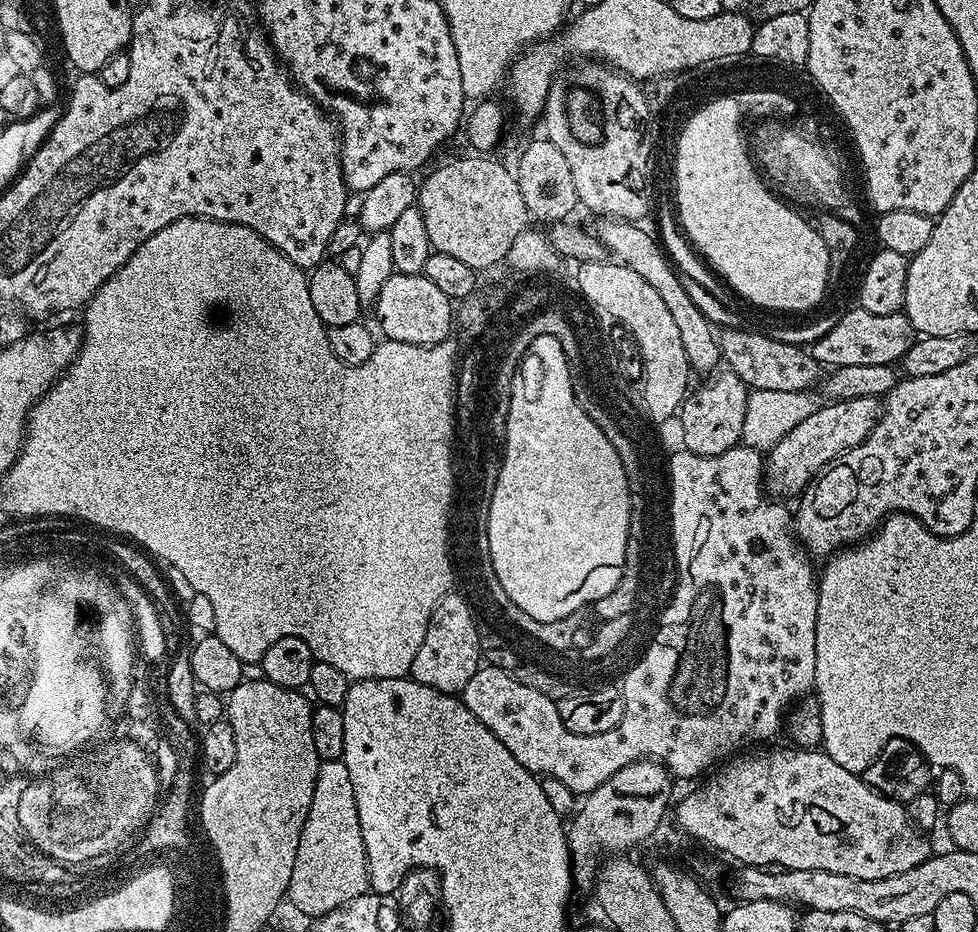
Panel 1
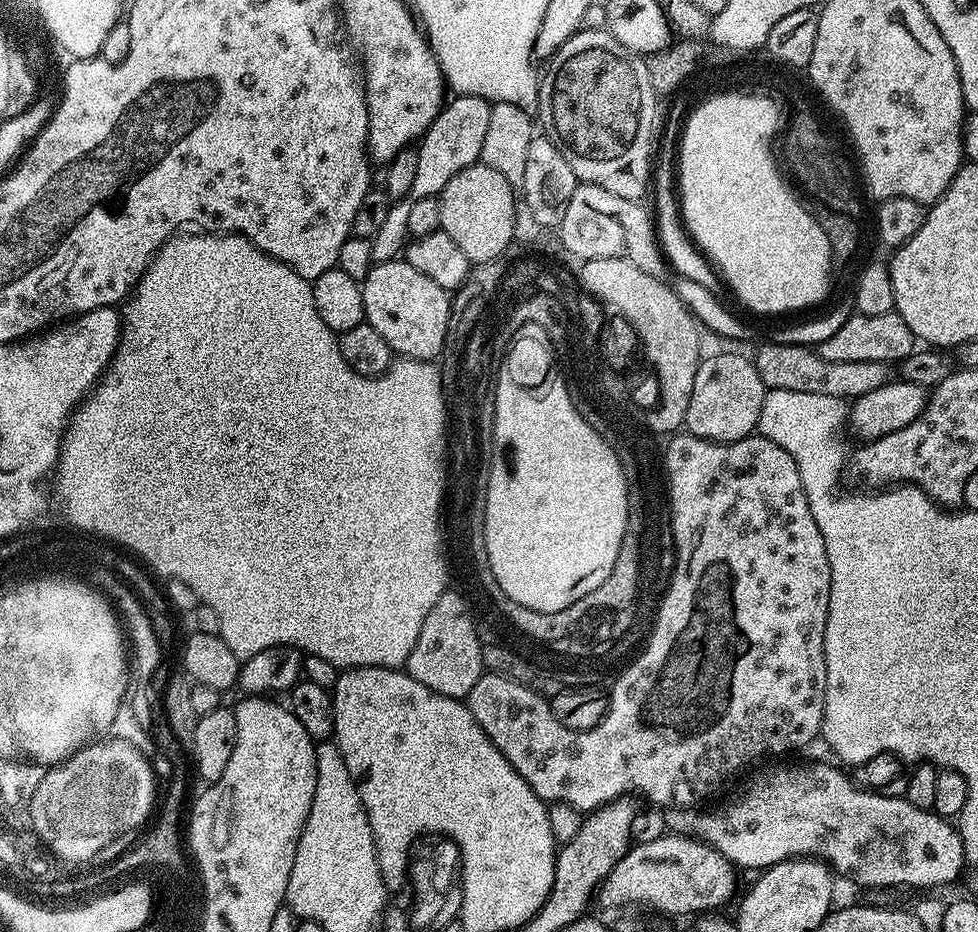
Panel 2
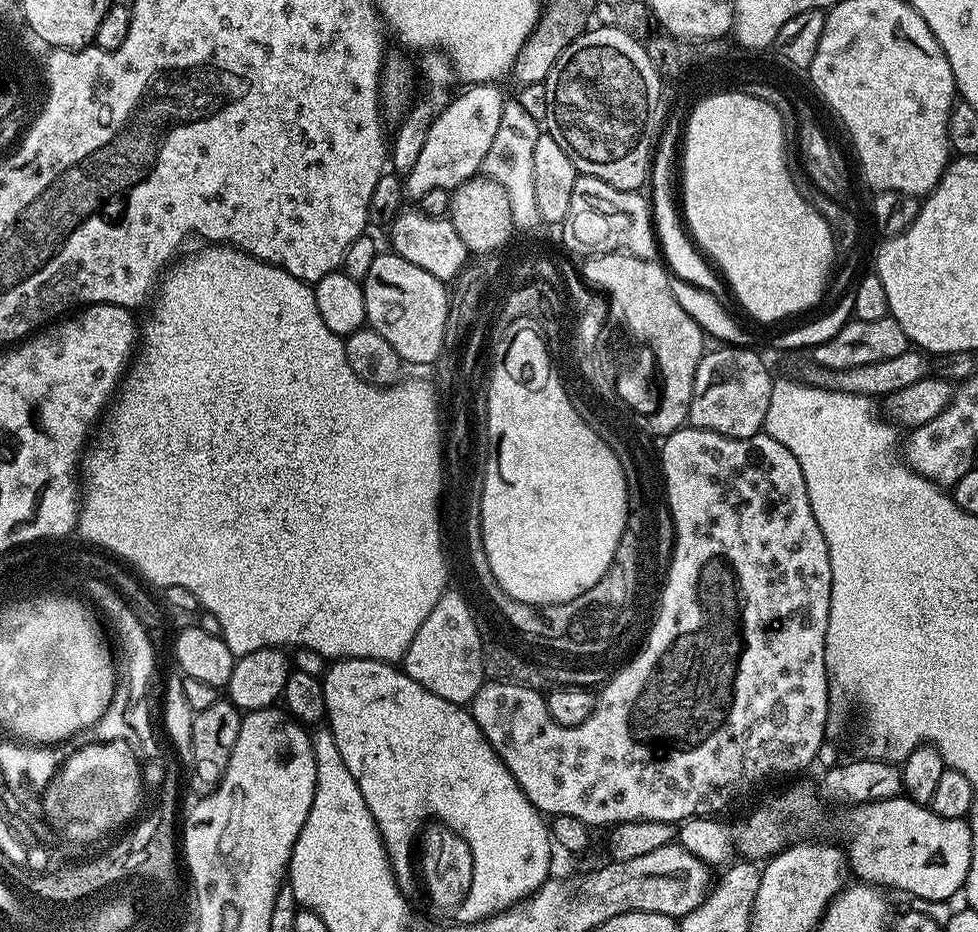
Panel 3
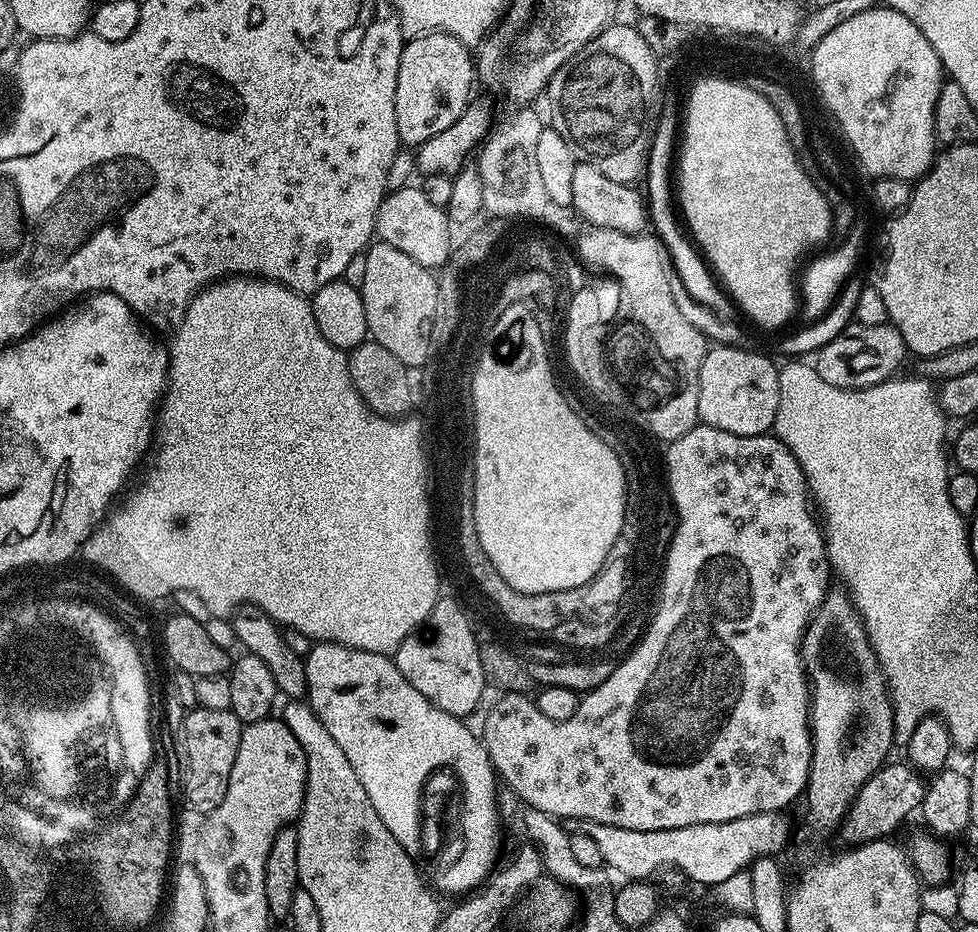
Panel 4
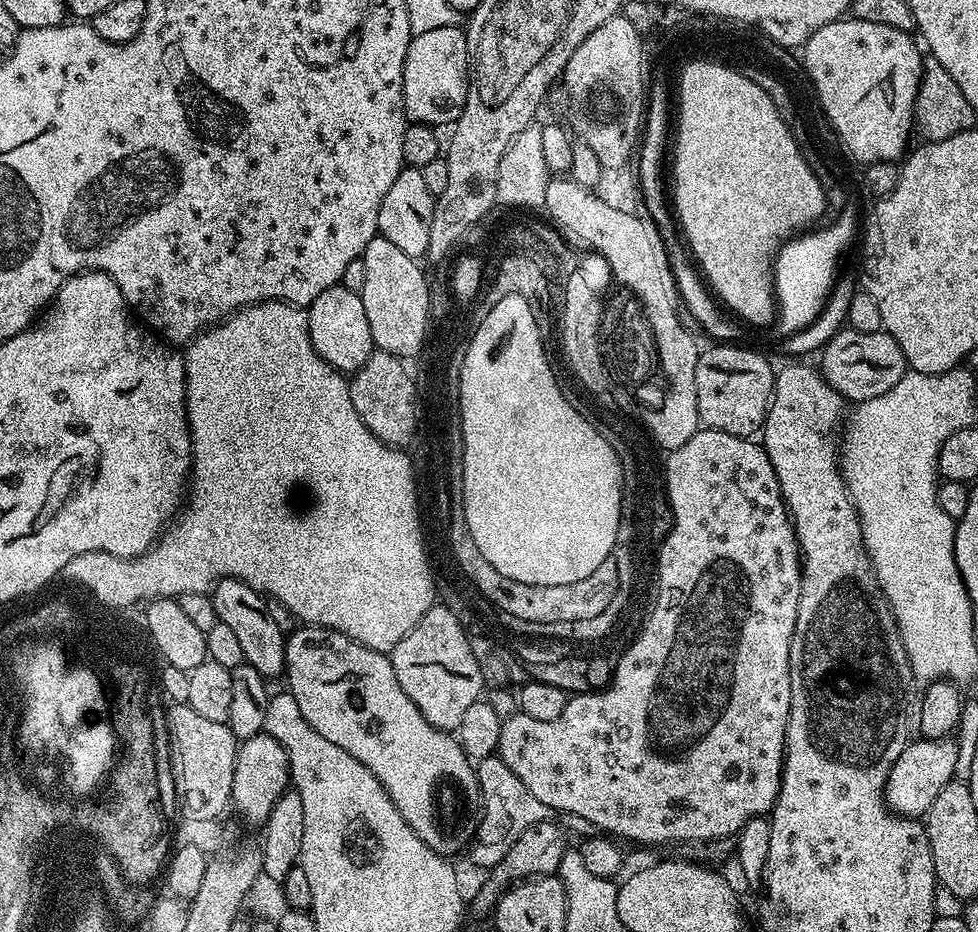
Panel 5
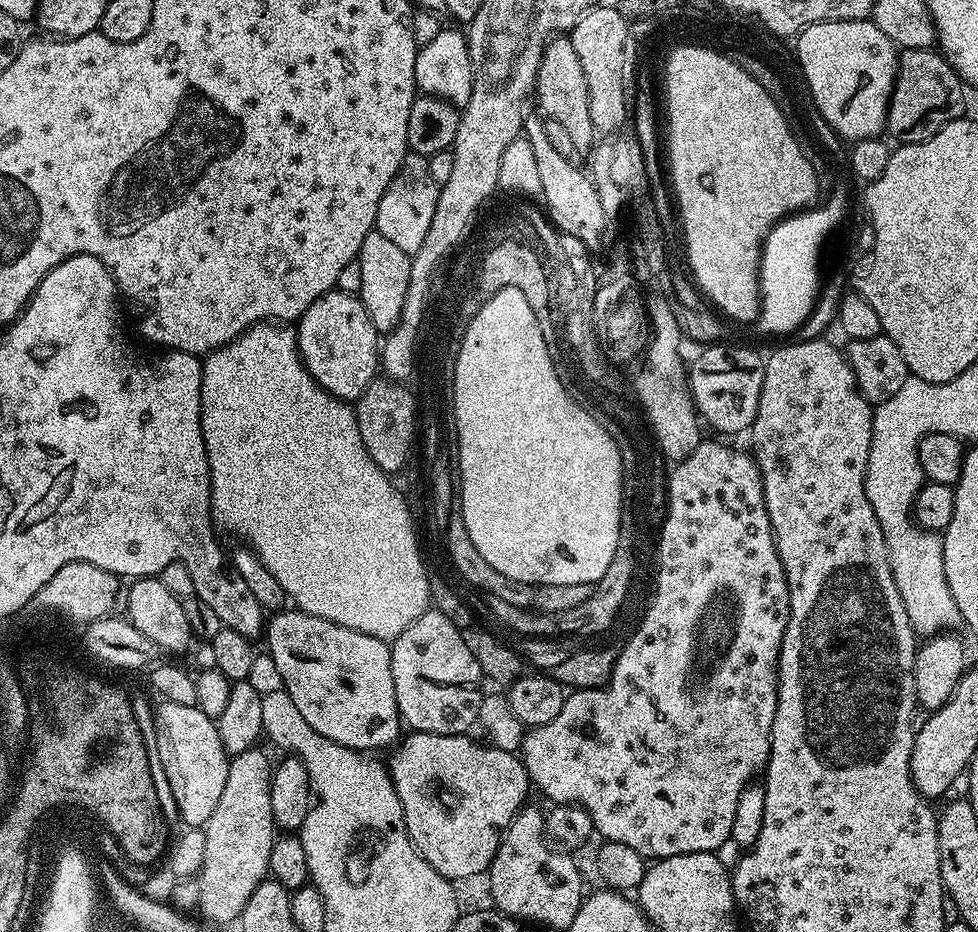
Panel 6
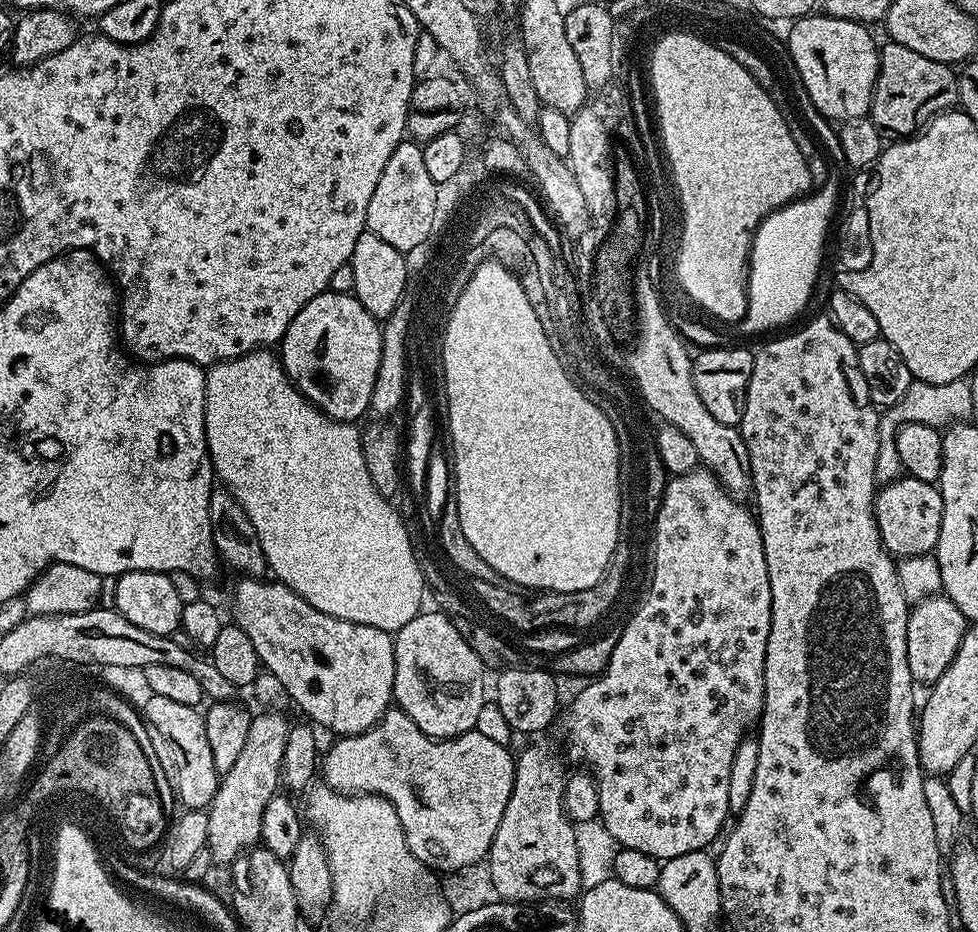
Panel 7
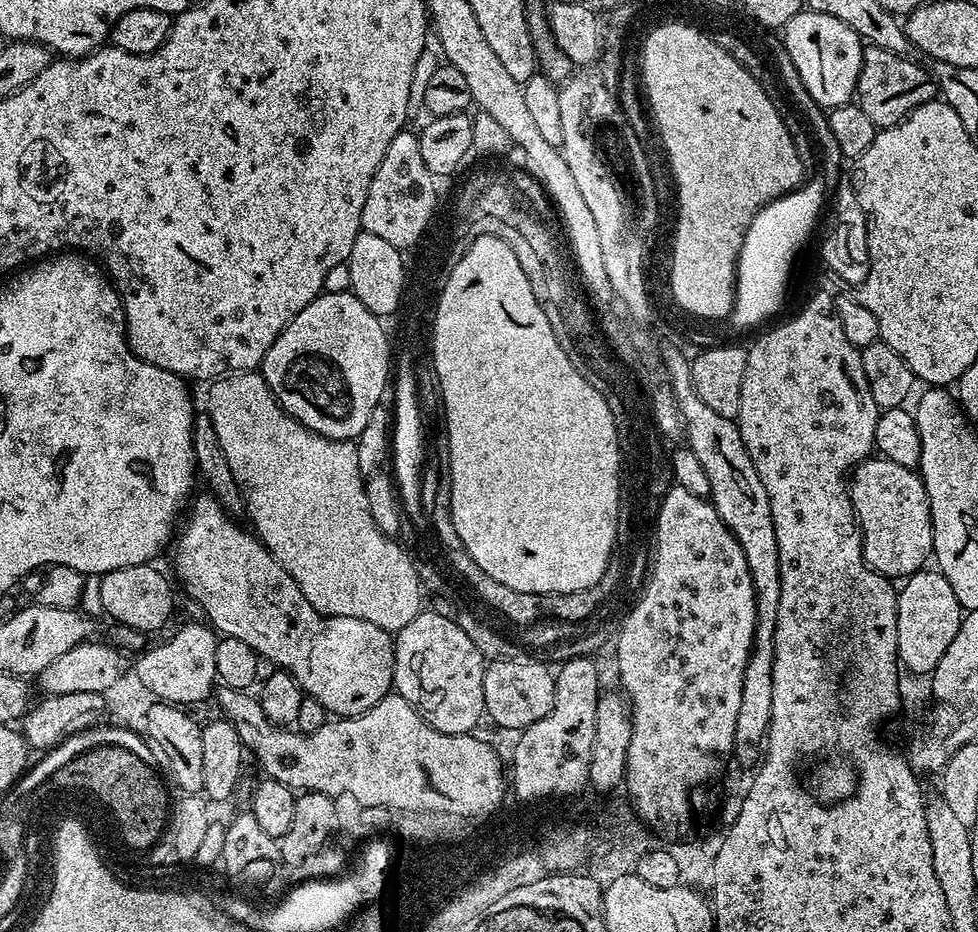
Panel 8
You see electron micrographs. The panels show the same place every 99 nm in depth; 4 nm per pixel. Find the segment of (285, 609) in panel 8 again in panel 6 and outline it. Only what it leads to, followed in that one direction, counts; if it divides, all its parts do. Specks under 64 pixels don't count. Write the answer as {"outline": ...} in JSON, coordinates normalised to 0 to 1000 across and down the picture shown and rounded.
{"outline":[[[287,655],[277,662],[272,670],[272,683],[274,682],[274,700],[278,703],[278,712],[282,716],[282,721],[286,724],[289,741],[297,745],[297,749],[301,749],[301,758],[305,758],[305,762],[309,765],[309,770],[313,770],[313,775],[317,775],[317,779],[321,779],[321,783],[325,783],[325,788],[329,788],[329,792],[337,792],[337,796],[346,796],[355,803],[363,803],[365,805],[376,805],[372,803],[395,803],[400,804],[402,799],[410,793],[411,774],[409,771],[409,763],[407,762],[407,753],[403,745],[403,723],[401,722],[401,697],[398,688],[388,687],[378,680],[370,680],[366,676],[358,676],[349,670],[337,667],[333,663],[325,663],[316,657],[306,655]]]}

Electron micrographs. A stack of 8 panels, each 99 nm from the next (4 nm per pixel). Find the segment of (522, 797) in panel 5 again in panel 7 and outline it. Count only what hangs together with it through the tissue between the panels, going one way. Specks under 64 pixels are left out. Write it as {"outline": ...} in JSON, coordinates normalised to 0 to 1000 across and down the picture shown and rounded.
{"outline":[[[400,759],[393,765],[392,770],[376,784],[372,784],[368,789],[352,790],[342,794],[342,798],[336,803],[334,809],[330,810],[327,818],[328,832],[331,830],[330,840],[348,850],[352,853],[382,853],[395,855],[407,871],[408,882],[411,883],[411,891],[415,896],[415,906],[419,910],[419,914],[423,916],[428,924],[431,924],[435,930],[439,932],[446,932],[452,936],[468,936],[458,941],[451,947],[451,960],[455,969],[459,973],[459,977],[465,982],[479,980],[481,976],[492,975],[493,972],[499,971],[503,968],[503,943],[500,940],[498,928],[491,927],[491,929],[483,929],[491,924],[491,926],[498,920],[500,910],[504,906],[505,896],[509,891],[509,885],[516,873],[517,864],[521,858],[521,852],[525,848],[525,835],[528,828],[527,812],[521,805],[508,798],[508,796],[491,788],[487,782],[472,786],[462,791],[458,794],[447,794],[446,791],[437,789],[434,784],[425,779],[421,771],[414,766],[413,763],[406,759]]]}

